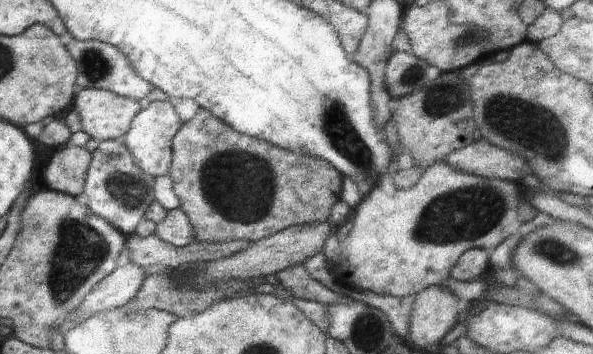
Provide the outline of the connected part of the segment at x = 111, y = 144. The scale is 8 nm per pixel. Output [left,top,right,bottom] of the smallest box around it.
[84,139,155,237]

